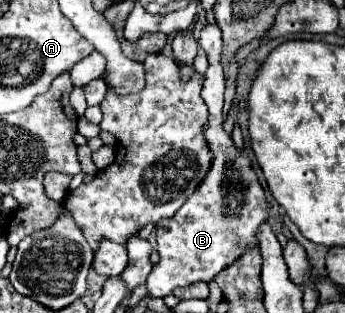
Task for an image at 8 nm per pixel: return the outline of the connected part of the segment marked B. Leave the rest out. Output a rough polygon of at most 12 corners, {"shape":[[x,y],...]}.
{"shape":[[217,23],[201,29],[213,165],[157,227],[151,297],[213,279],[257,245],[265,191],[223,131]]}

